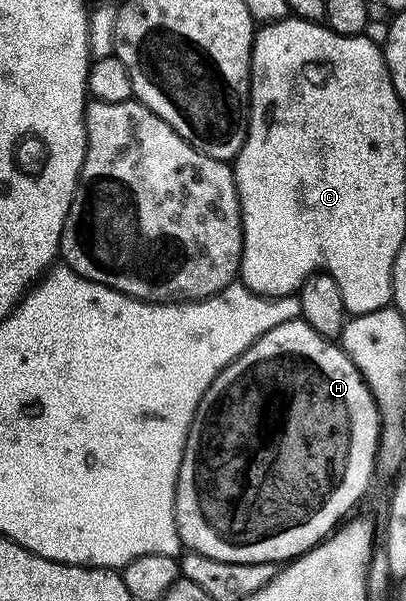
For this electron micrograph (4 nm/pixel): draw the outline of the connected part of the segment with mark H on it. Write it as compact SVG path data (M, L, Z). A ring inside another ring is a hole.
M302 318L290 319L269 329L269 333L265 333L252 347L245 349L245 353L236 357L215 378L213 385L209 385L205 397L201 397L199 411L193 417L187 434L187 444L183 450L181 469L175 486L175 524L180 544L188 552L213 557L226 563L279 565L305 554L332 534L352 514L350 511L354 509L355 502L366 493L367 486L375 475L380 430L379 406L375 404L367 382L338 342L319 335Z

